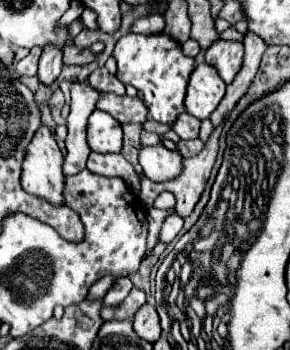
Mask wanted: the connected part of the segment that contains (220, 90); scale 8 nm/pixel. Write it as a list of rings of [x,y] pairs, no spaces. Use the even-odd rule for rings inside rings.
[[[201,63],[191,73],[187,95],[185,95],[185,109],[197,119],[207,119],[211,111],[219,105],[225,95],[225,83],[219,77],[213,65]]]

